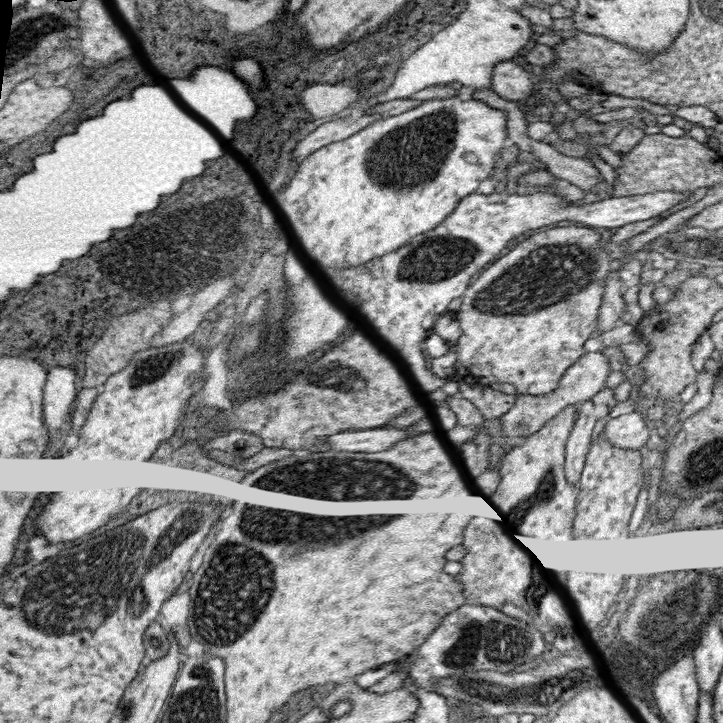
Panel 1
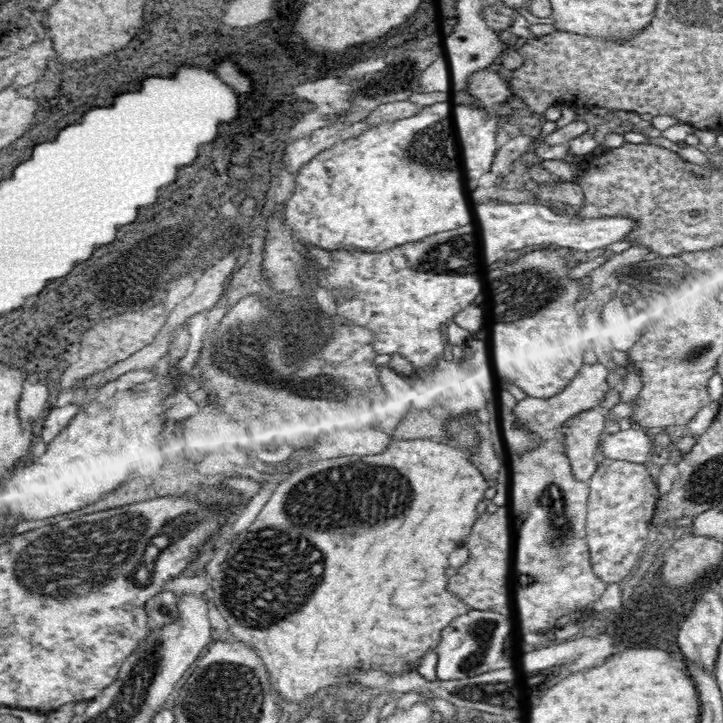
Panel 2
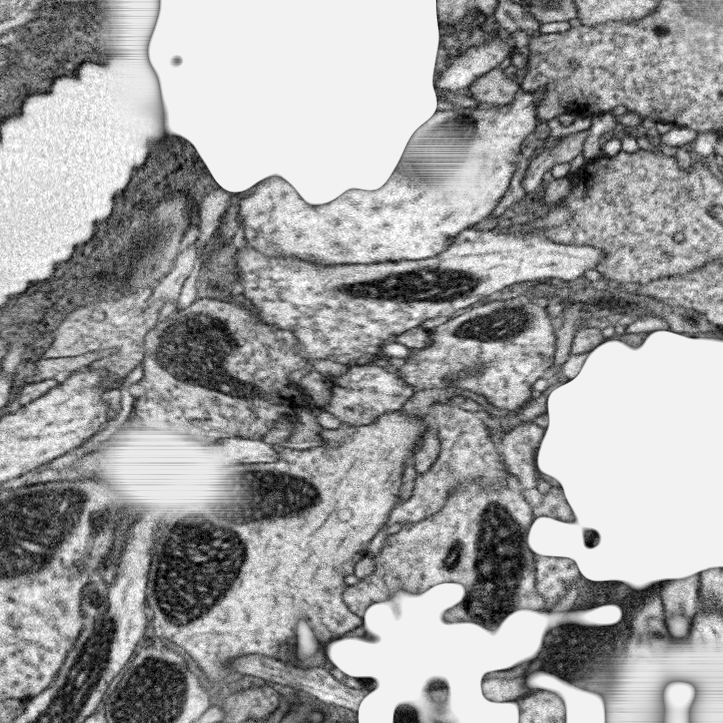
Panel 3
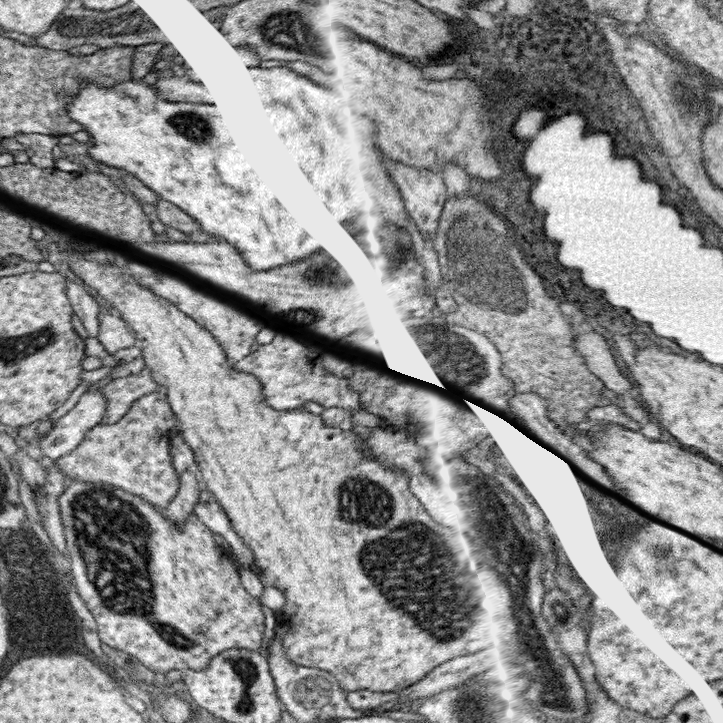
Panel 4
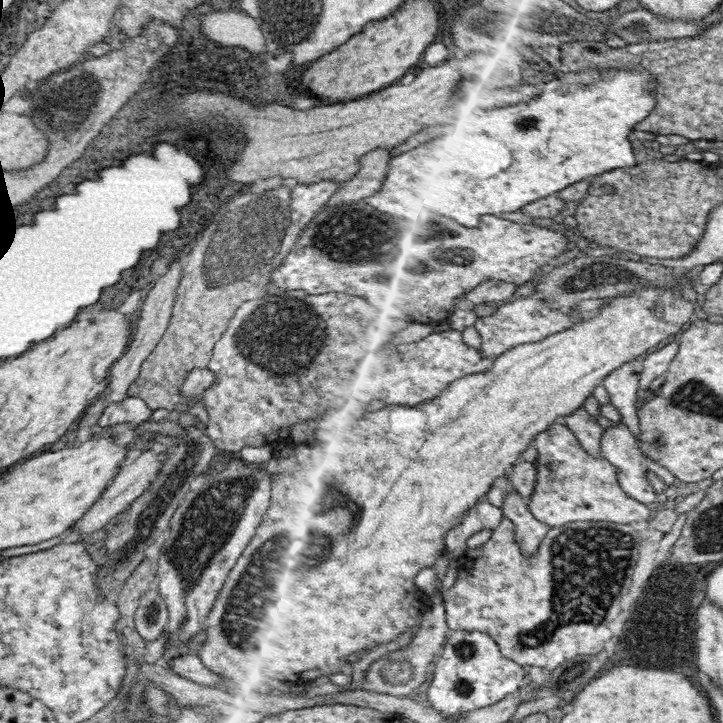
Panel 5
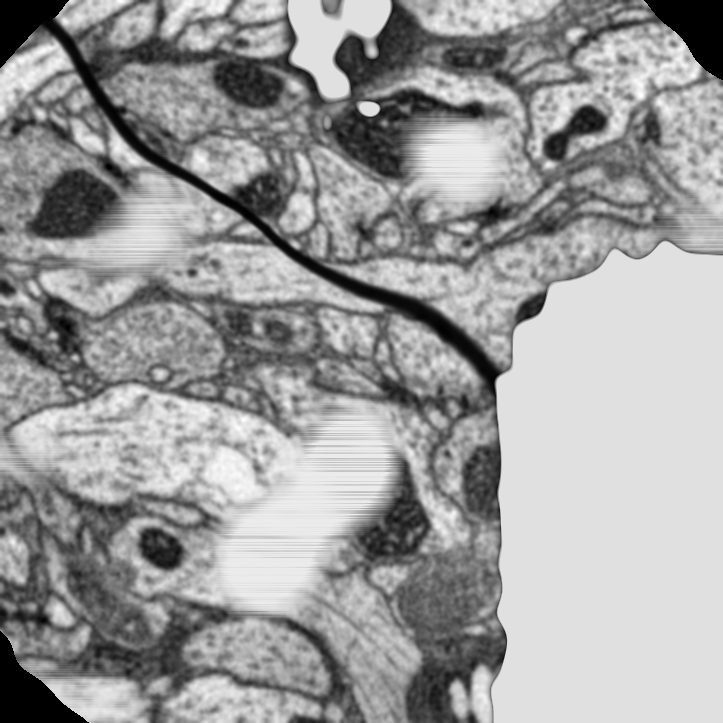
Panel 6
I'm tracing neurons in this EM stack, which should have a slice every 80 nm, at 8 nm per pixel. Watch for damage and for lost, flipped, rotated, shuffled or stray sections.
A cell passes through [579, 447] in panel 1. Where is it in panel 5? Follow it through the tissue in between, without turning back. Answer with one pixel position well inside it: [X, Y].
[588, 434]

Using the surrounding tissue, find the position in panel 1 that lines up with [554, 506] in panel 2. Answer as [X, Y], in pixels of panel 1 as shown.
[548, 508]

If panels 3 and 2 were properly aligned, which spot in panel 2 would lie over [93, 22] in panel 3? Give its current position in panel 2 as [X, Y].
[100, 69]

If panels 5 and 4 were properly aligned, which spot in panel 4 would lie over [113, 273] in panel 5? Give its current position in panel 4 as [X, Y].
[637, 308]

